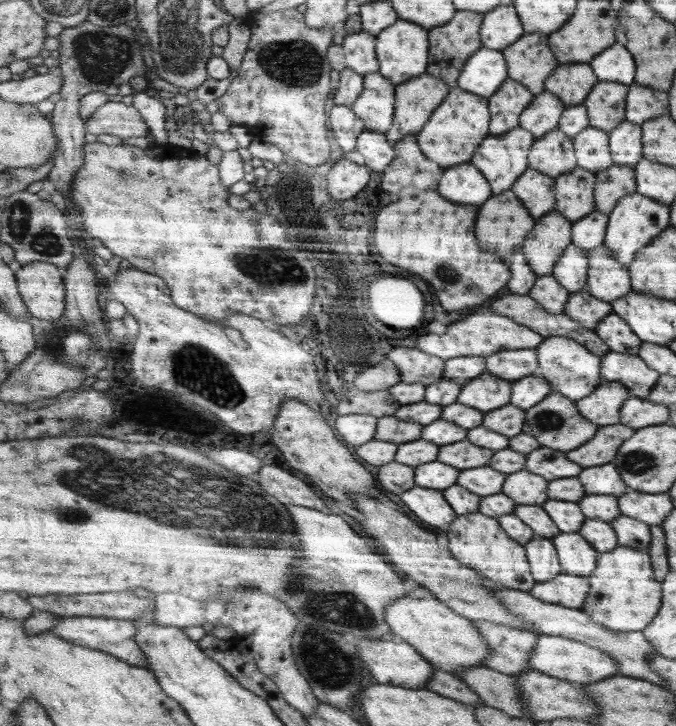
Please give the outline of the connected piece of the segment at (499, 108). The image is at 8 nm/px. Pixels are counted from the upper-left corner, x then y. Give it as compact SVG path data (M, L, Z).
M506 79L506 88L498 92L498 96L488 99L492 123L490 134L504 135L519 127L521 112L524 111L534 99L532 91L525 88L516 80Z

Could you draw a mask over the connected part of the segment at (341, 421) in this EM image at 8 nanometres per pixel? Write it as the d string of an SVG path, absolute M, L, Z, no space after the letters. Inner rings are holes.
M351 414L336 419L338 434L352 447L357 447L374 440L377 418L368 414Z

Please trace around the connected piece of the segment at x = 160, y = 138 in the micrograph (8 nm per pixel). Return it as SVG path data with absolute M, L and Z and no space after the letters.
M142 92L134 94L131 106L136 108L140 117L148 124L151 136L157 140L156 145L166 143L167 131L165 130L165 122L168 118L162 102L151 98L146 92Z

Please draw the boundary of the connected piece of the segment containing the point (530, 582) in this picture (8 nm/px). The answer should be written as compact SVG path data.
M484 514L457 515L447 528L448 548L467 568L474 568L485 579L495 581L507 589L528 592L534 585L533 573L529 569L529 558L525 545L518 544L501 527L497 518Z

